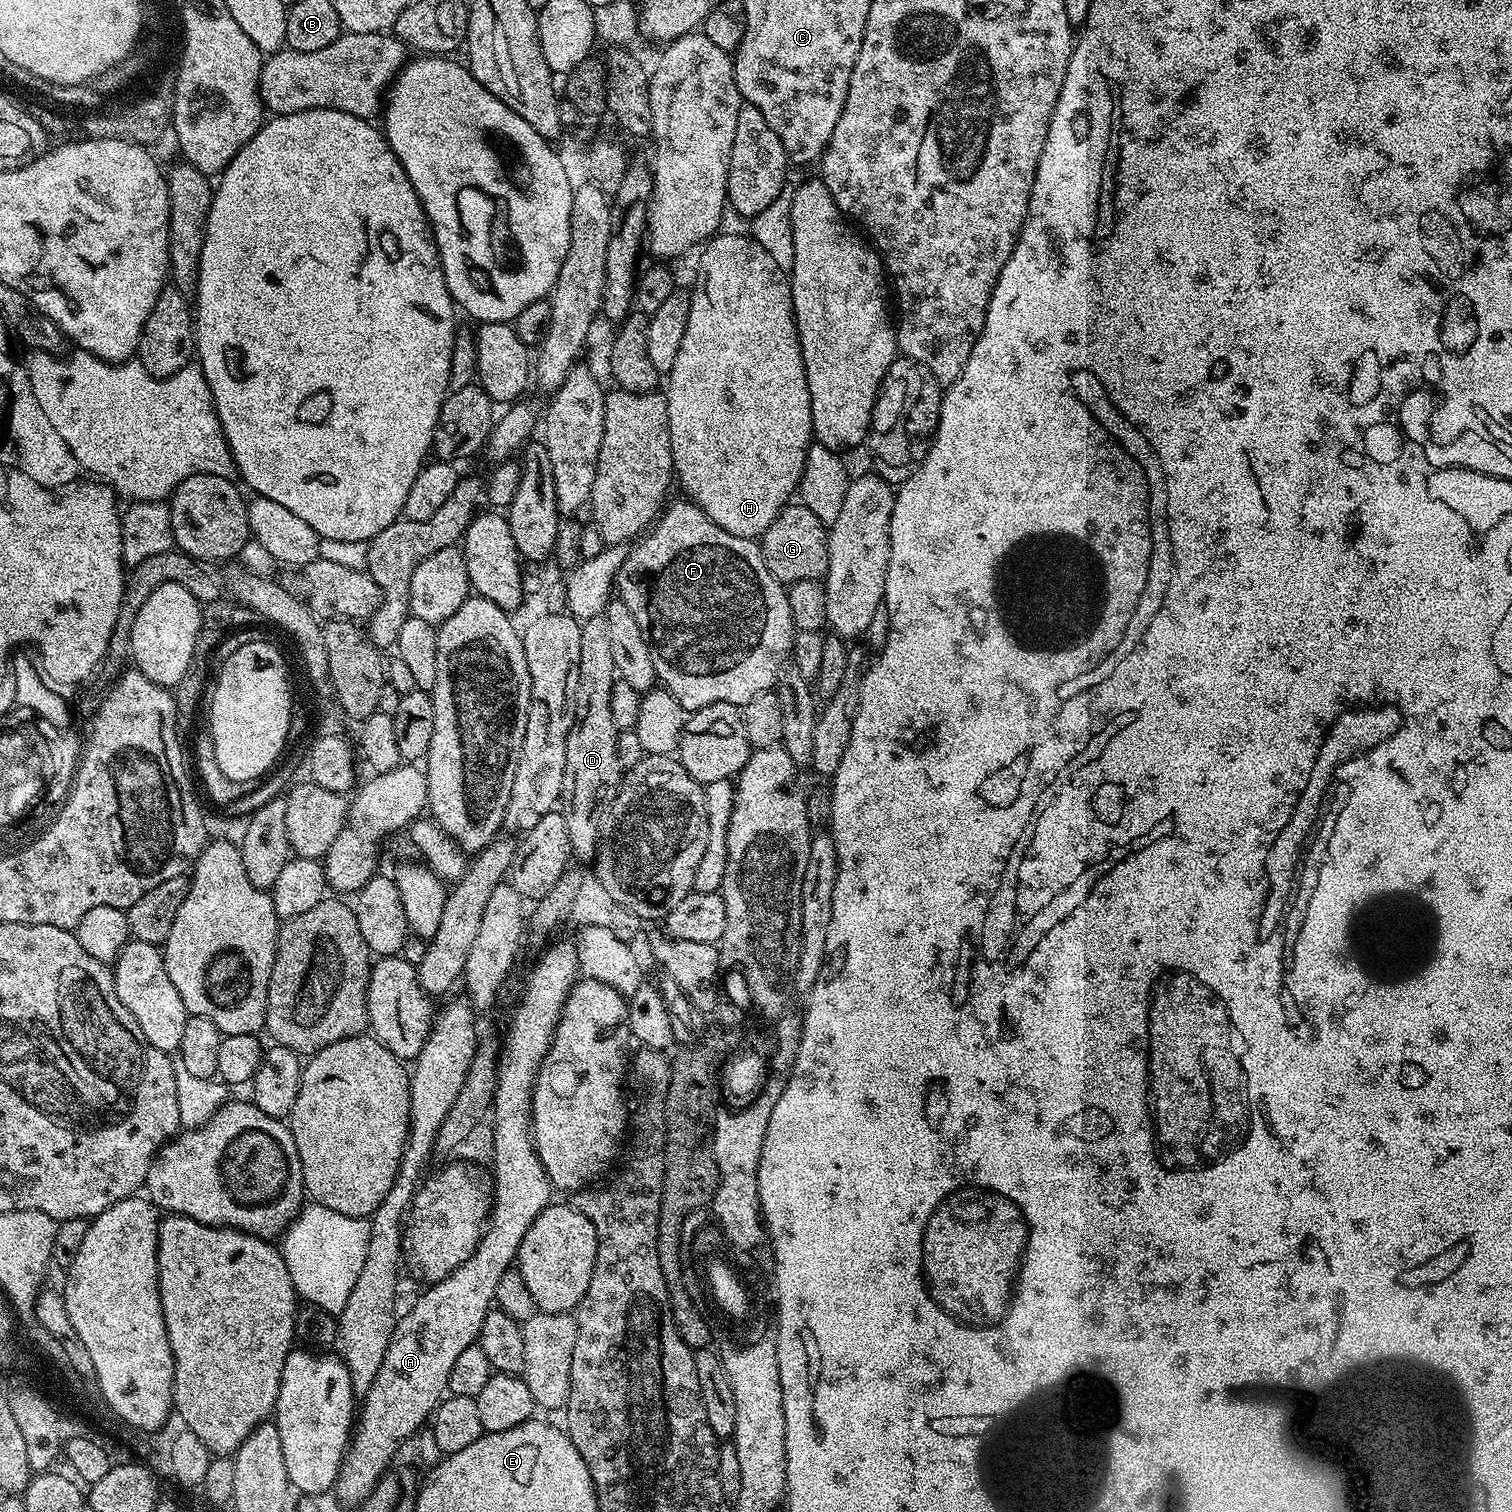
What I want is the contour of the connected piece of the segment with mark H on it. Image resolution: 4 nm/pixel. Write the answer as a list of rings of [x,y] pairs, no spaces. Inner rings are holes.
[[[728,232],[725,236],[716,234],[711,237],[703,245],[704,253],[700,256],[700,269],[696,272],[696,285],[690,288],[692,301],[690,302],[690,318],[686,318],[686,334],[682,334],[682,346],[678,346],[678,358],[674,358],[674,366],[666,373],[666,384],[668,380],[668,388],[666,387],[666,395],[668,398],[668,425],[670,426],[670,450],[672,451],[672,466],[675,475],[678,477],[678,484],[684,487],[683,495],[691,500],[693,504],[697,504],[706,514],[706,518],[710,518],[710,522],[714,522],[718,526],[722,526],[722,530],[726,530],[726,534],[734,534],[738,538],[746,538],[747,540],[756,540],[764,535],[764,531],[770,526],[770,522],[774,522],[774,518],[778,518],[778,514],[790,503],[797,495],[800,487],[800,479],[802,478],[802,470],[806,466],[806,454],[814,443],[812,434],[812,411],[810,410],[810,386],[806,378],[806,366],[802,358],[802,346],[800,345],[800,335],[798,334],[798,326],[796,325],[796,315],[792,309],[792,286],[790,283],[789,273],[783,272],[778,268],[777,263],[770,258],[770,255],[753,240],[751,235],[744,234],[739,236],[736,232]]]

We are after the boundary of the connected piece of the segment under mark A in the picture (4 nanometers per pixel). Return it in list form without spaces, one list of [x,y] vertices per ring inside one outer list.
[[[571,939],[559,940],[549,943],[535,957],[536,965],[522,980],[523,988],[515,1001],[508,1033],[502,1036],[496,1096],[491,1109],[496,1116],[496,1125],[490,1131],[494,1199],[484,1235],[474,1254],[458,1270],[425,1287],[412,1301],[409,1312],[397,1319],[381,1368],[369,1392],[362,1397],[358,1419],[338,1470],[334,1496],[344,1504],[363,1504],[381,1476],[389,1471],[391,1460],[404,1440],[411,1441],[429,1423],[437,1404],[448,1392],[450,1369],[458,1354],[480,1339],[482,1322],[496,1298],[498,1278],[516,1264],[516,1252],[522,1238],[526,1238],[526,1230],[530,1230],[534,1218],[550,1203],[548,1176],[532,1139],[532,1088],[552,1045],[568,992],[582,972],[575,943]]]

